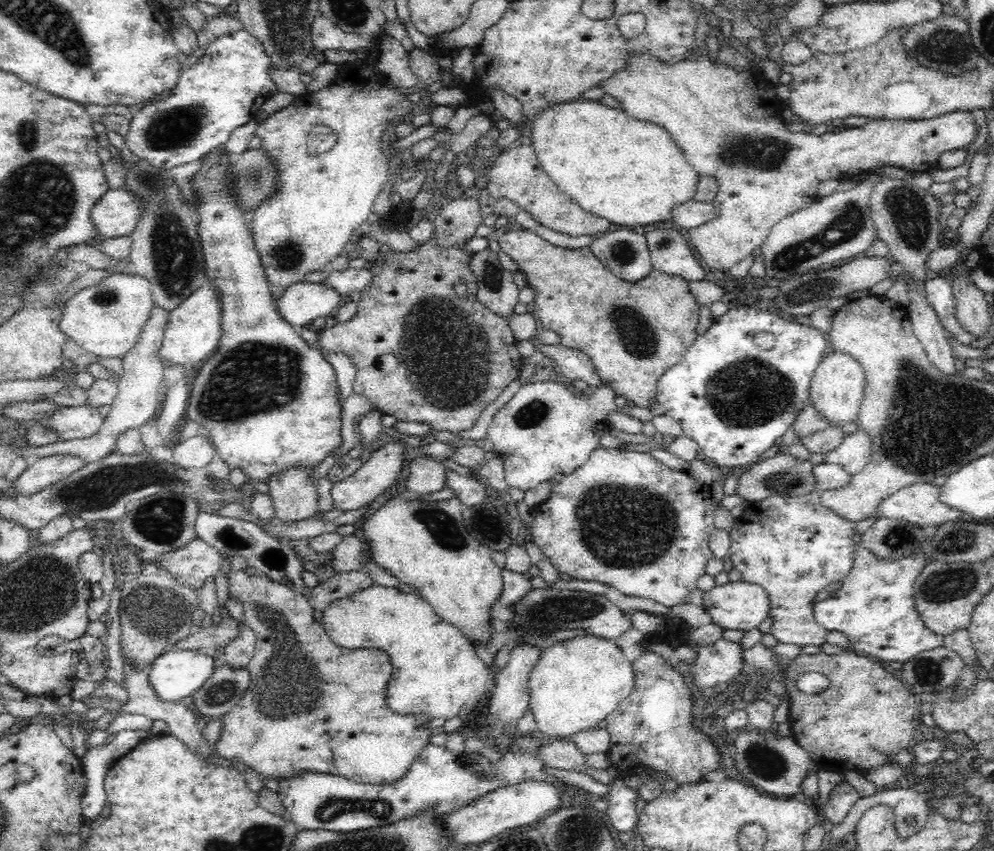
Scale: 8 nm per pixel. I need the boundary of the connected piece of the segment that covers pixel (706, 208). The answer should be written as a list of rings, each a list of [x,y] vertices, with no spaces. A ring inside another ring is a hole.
[[[688,200],[688,202],[682,202],[682,204],[672,206],[670,219],[681,230],[686,231],[690,228],[696,228],[700,224],[706,224],[716,214],[718,214],[718,211],[714,209],[712,203]]]

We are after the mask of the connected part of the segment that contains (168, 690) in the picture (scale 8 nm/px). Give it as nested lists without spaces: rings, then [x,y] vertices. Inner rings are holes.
[[[167,649],[149,670],[148,683],[152,691],[164,702],[178,703],[182,698],[190,697],[215,670],[212,654],[209,651]]]

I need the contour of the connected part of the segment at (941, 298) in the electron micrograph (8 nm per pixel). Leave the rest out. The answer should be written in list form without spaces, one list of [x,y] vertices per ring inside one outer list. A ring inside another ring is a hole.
[[[943,277],[926,279],[924,290],[946,332],[951,332],[964,345],[974,342],[974,335],[964,331],[954,317],[956,307],[951,281]]]

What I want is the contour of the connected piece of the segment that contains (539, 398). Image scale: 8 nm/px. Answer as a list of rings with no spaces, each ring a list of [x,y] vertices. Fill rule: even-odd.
[[[556,381],[525,382],[510,400],[496,410],[487,428],[487,438],[492,441],[496,456],[505,468],[505,481],[509,487],[526,491],[530,488],[549,482],[555,474],[570,474],[572,470],[582,466],[590,456],[590,452],[598,447],[598,441],[610,430],[607,416],[617,410],[614,397],[617,394],[610,387],[597,387],[592,396],[575,396],[569,388]]]

